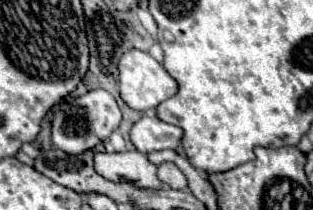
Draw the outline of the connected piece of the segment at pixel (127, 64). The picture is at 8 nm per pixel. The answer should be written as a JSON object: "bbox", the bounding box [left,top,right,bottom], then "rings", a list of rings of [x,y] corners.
{"bbox":[118,50,178,110],"rings":[[[126,50],[118,62],[120,98],[134,110],[156,108],[178,92],[176,80],[148,52]]]}

